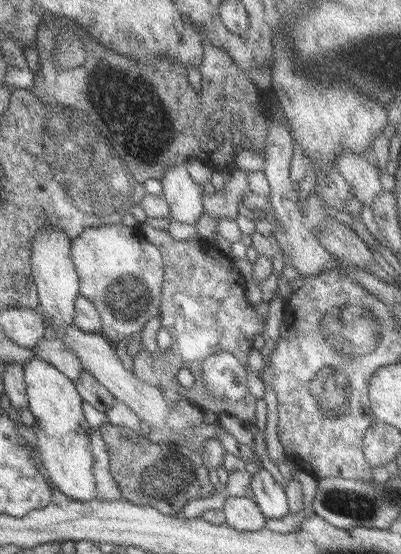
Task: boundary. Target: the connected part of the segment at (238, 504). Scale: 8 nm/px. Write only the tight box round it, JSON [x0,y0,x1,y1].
[222,497,264,532]

